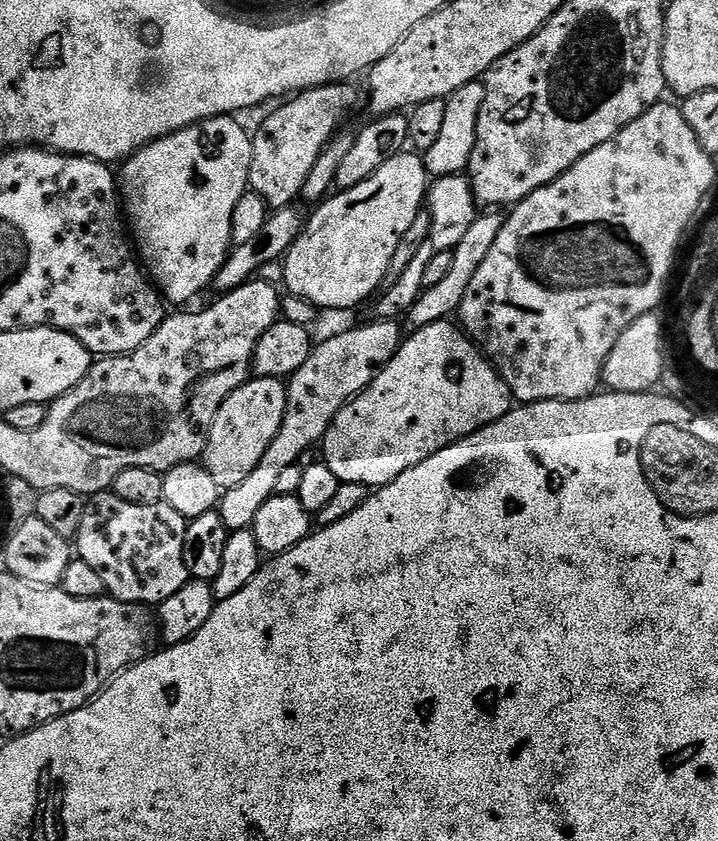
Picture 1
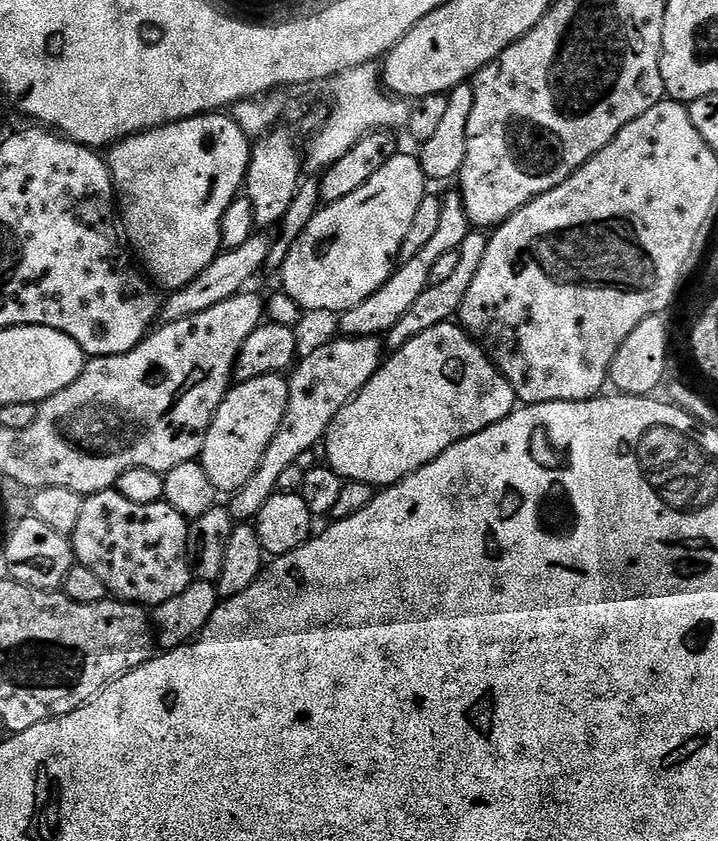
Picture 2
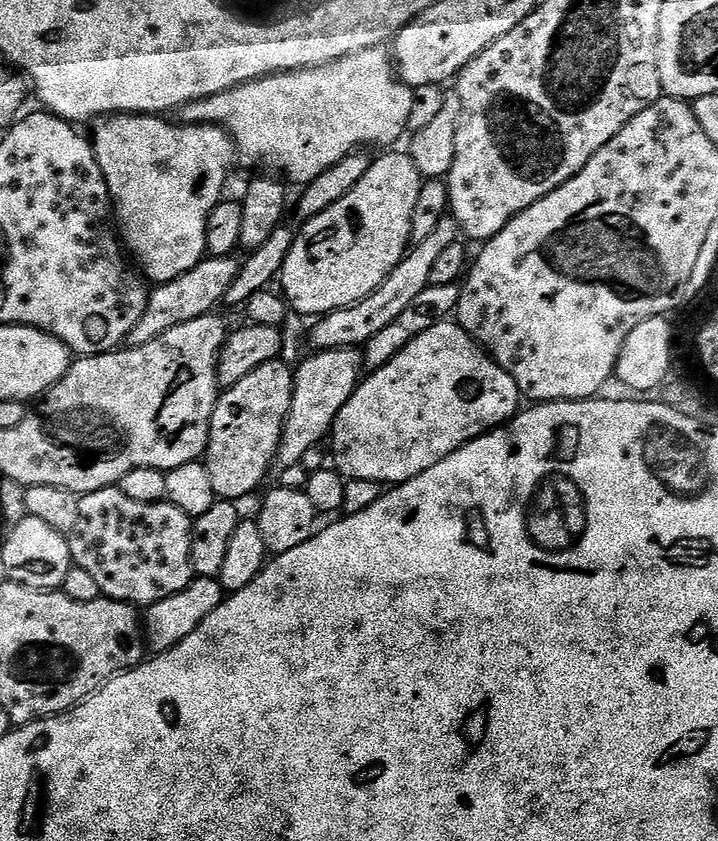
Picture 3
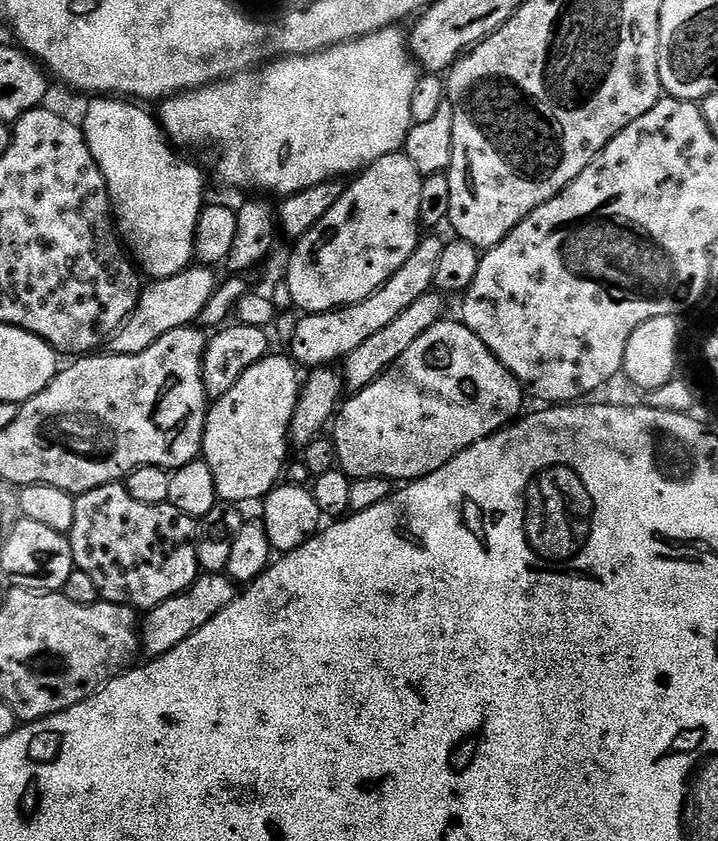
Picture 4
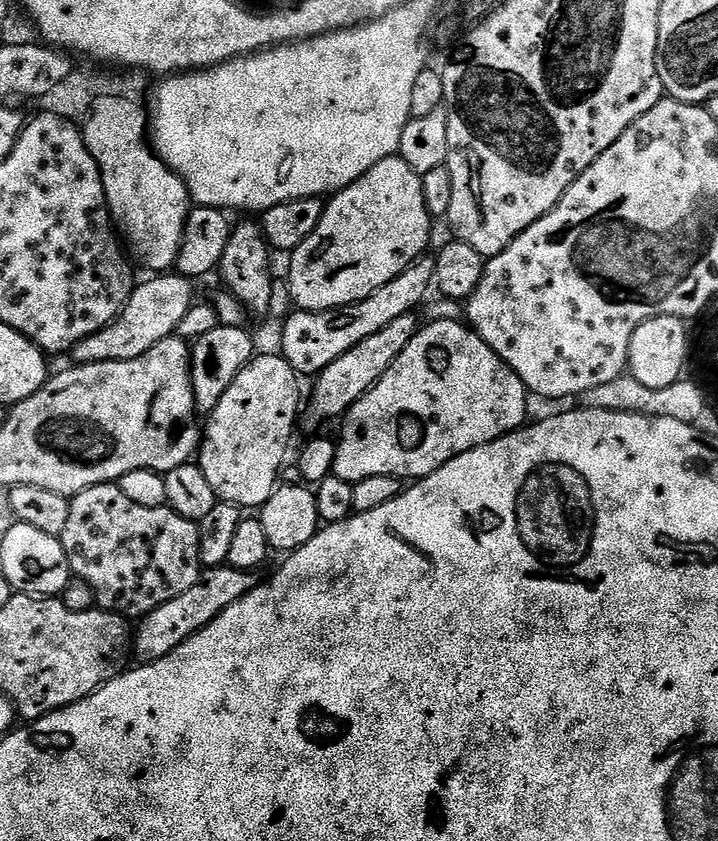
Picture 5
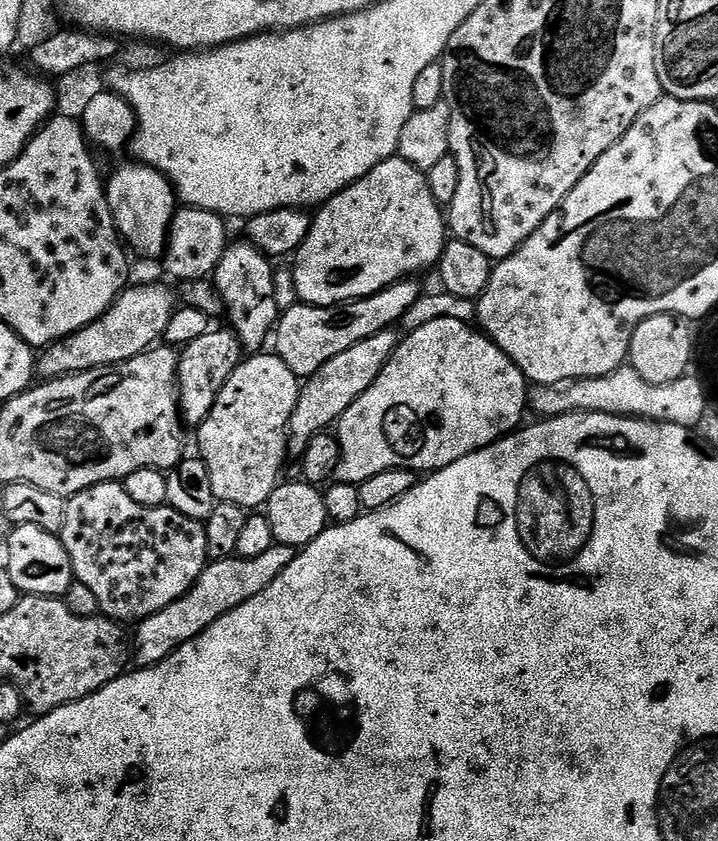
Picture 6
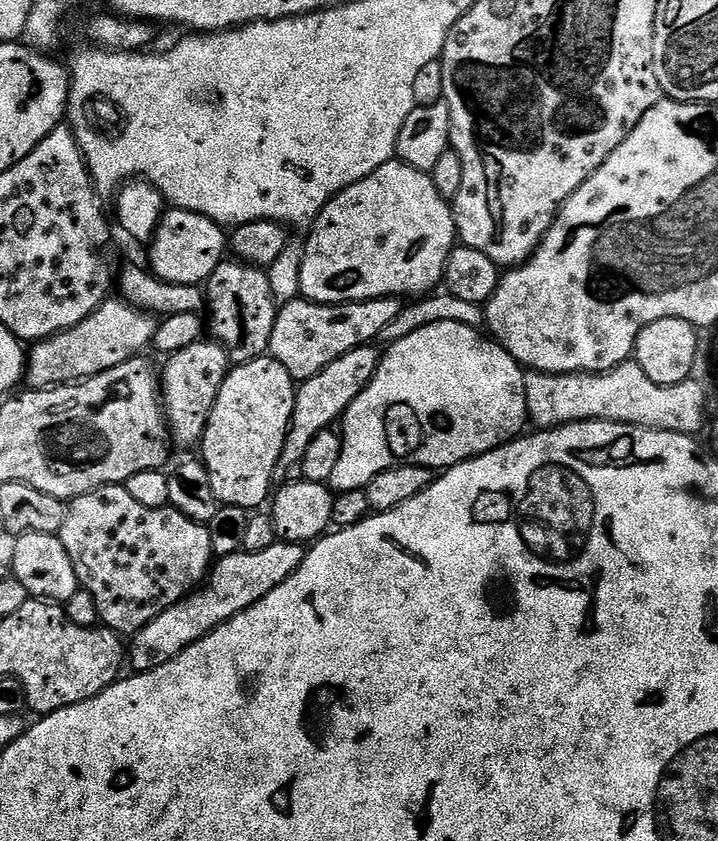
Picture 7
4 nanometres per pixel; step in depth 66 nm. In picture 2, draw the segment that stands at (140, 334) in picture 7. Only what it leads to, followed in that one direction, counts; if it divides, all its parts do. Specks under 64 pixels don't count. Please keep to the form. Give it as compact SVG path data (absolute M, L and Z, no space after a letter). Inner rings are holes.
M254 234L242 246L221 251L220 255L194 278L194 282L185 288L177 288L171 293L169 300L162 304L162 316L167 323L173 324L182 318L190 318L194 314L202 314L202 310L210 310L210 306L218 306L218 302L226 302L230 298L241 295L249 287L248 284L268 262L272 249L273 237L268 234ZM248 284L248 285L247 285Z

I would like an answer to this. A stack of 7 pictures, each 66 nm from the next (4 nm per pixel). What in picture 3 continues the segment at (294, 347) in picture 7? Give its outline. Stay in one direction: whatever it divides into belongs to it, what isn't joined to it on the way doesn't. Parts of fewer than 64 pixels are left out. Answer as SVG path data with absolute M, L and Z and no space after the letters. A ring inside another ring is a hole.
M445 218L438 222L438 230L432 231L428 237L415 245L405 255L403 262L392 271L382 282L377 292L372 292L365 300L360 301L354 308L343 308L337 312L330 312L319 317L312 328L312 348L323 350L325 348L355 348L364 346L368 340L374 338L380 330L390 326L392 322L407 307L411 306L418 294L422 294L430 285L430 270L434 267L435 260L440 257L442 250L457 243L458 229L455 220Z

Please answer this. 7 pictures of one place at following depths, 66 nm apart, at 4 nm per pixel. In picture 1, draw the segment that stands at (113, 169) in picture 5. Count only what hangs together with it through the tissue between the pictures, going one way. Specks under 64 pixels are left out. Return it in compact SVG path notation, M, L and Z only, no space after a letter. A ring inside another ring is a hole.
M215 116L209 120L203 120L201 124L195 124L189 128L163 136L161 140L155 140L153 144L148 144L145 148L135 152L123 161L122 167L118 172L118 184L122 189L122 204L126 209L126 220L130 225L131 235L138 245L138 256L142 261L149 277L154 281L157 288L160 289L163 299L169 305L180 304L176 306L188 306L192 299L199 294L203 288L211 289L216 276L222 270L222 266L228 260L228 253L232 251L234 245L232 242L232 219L234 218L234 206L238 206L238 198L242 198L244 192L249 191L248 175L252 165L252 136L242 125L239 119L232 116Z

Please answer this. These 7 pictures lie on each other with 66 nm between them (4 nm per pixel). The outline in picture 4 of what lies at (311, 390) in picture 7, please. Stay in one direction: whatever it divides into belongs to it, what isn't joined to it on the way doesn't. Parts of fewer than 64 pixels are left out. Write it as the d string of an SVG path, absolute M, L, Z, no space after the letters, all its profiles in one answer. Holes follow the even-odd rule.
M431 292L423 295L418 302L414 302L407 310L402 310L394 321L390 322L385 329L380 330L371 338L366 338L362 346L350 353L345 359L345 368L342 368L342 378L345 385L354 392L364 389L374 381L399 357L402 356L417 341L421 334L425 333L430 326L440 322L447 313L447 301L443 295Z

